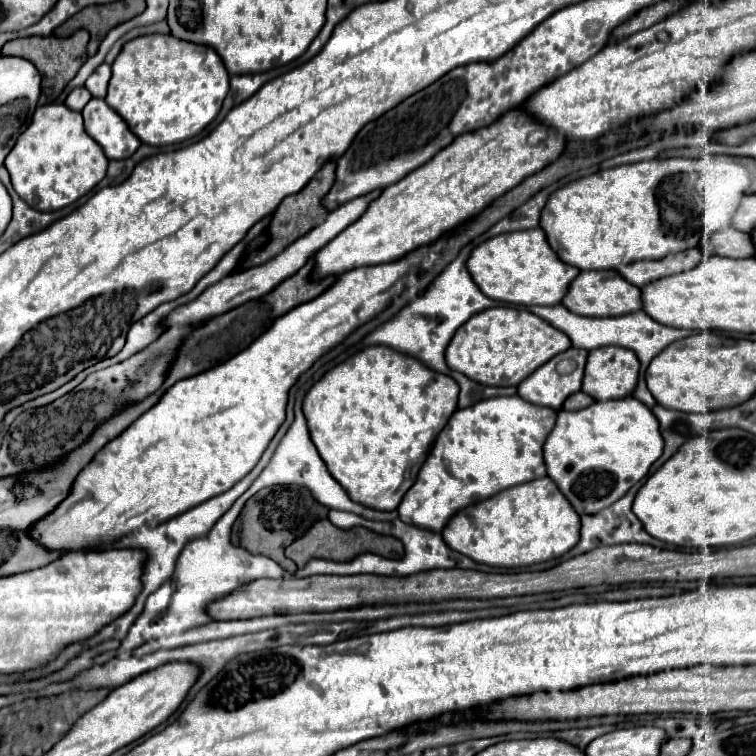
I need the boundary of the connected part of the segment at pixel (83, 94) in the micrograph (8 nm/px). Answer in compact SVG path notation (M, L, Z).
M74 87L68 95L66 95L66 105L70 107L70 109L74 109L74 111L82 111L84 109L84 105L88 103L92 99L92 95L90 95L90 91L86 89L86 87Z

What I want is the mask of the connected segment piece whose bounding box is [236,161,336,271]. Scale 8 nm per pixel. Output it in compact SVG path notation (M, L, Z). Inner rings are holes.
M328 161L328 163L324 163L324 167L314 175L314 179L312 179L300 193L288 195L288 197L278 205L278 209L276 209L276 213L274 213L274 217L272 217L272 221L270 221L270 227L268 227L270 239L268 239L268 243L264 245L264 249L252 251L252 255L248 255L248 257L236 267L236 271L244 271L244 269L250 269L250 267L256 267L256 265L262 265L262 263L274 259L278 253L282 253L282 251L284 251L288 245L292 245L296 239L300 239L300 237L306 235L310 229L314 229L316 225L320 225L320 223L326 219L326 215L328 215L328 211L326 211L324 205L322 205L322 199L324 199L324 195L330 191L330 187L332 187L332 183L334 183L334 173L336 173L336 161Z

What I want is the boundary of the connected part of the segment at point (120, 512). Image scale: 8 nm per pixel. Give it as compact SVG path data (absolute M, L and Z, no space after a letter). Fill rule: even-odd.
M434 243L428 247L420 247L398 261L392 261L386 265L360 267L360 269L352 269L352 271L340 275L336 279L336 283L328 291L324 291L324 295L320 295L320 299L314 299L312 303L304 303L304 307L296 307L296 311L290 311L288 315L284 315L284 319L276 319L276 323L272 323L272 331L266 331L264 335L260 335L260 339L256 339L256 343L252 343L252 347L246 347L244 351L240 351L240 355L234 355L232 359L228 359L228 363L222 363L220 367L216 367L216 371L208 371L204 375L196 375L196 379L184 379L184 383L176 383L176 387L172 387L172 391L168 391L168 395L164 395L164 399L160 399L160 403L156 403L156 407L152 407L152 411L146 411L140 419L136 419L136 423L132 423L132 427L128 427L128 431L124 431L124 435L120 435L120 439L114 439L112 443L108 443L108 447L104 447L104 451L100 451L100 455L96 455L96 459L92 459L92 463L88 467L84 467L84 471L80 471L80 479L76 479L76 487L72 487L72 495L68 495L66 503L62 503L60 509L56 507L56 511L52 511L52 515L48 515L48 519L44 519L44 523L36 523L36 527L32 527L32 537L40 539L40 543L44 543L46 547L68 547L68 553L82 551L82 549L88 549L88 547L94 547L100 543L116 541L116 539L140 529L142 525L164 523L164 521L208 501L210 497L220 495L220 493L228 491L230 487L234 487L236 481L240 481L242 477L246 477L254 469L260 455L268 447L270 439L274 437L278 427L284 423L288 391L296 383L296 379L304 371L308 371L318 357L322 357L332 347L342 343L346 339L346 335L350 335L356 327L360 327L362 323L376 317L382 309L386 309L392 303L392 299L396 299L396 295L400 291L404 291L404 287L408 287L408 277L418 275L422 265L430 259L428 255L432 251L434 251Z

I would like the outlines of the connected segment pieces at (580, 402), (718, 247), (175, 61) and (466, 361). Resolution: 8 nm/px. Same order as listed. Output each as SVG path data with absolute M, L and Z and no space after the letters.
M578 391L578 393L570 395L570 397L564 401L562 409L566 409L566 411L576 411L576 409L584 409L584 407L588 407L588 405L592 405L592 403L594 403L594 399L592 399L590 395Z
M724 229L718 231L710 237L702 239L700 245L704 251L716 251L716 255L720 257L732 257L732 259L746 259L754 255L754 247L752 247L752 239L748 233L736 231L736 229Z
M142 35L128 41L120 55L112 63L112 79L108 85L106 103L132 127L132 133L148 145L162 147L186 141L198 135L220 111L222 101L228 93L228 71L216 55L216 51L208 45L196 45L190 41L180 41L174 35Z
M492 307L476 313L456 331L446 349L446 363L450 369L464 373L478 383L508 387L518 385L540 365L566 351L568 347L570 339L534 313L514 307Z

